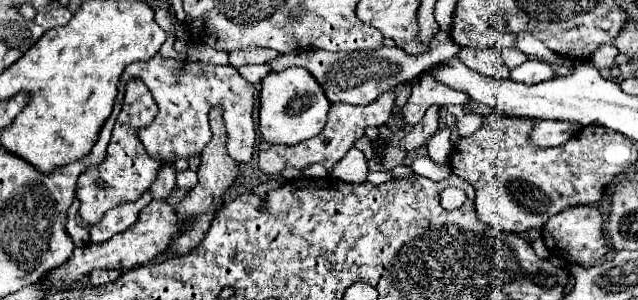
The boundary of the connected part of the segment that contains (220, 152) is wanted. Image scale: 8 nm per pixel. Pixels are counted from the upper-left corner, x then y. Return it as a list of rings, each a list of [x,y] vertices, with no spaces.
[[[219,106],[213,107],[213,110],[209,112],[209,120],[211,120],[213,136],[201,152],[201,164],[199,164],[199,170],[197,170],[197,176],[199,176],[197,186],[193,186],[189,190],[189,194],[177,206],[179,216],[185,220],[185,230],[171,242],[171,248],[169,248],[169,254],[167,254],[169,258],[187,254],[189,250],[193,250],[199,244],[199,240],[203,240],[203,236],[205,236],[205,232],[207,232],[207,228],[209,228],[209,224],[215,216],[215,210],[223,204],[225,190],[233,184],[233,180],[237,176],[237,162],[225,150],[225,124],[223,124],[223,112],[221,112]]]

